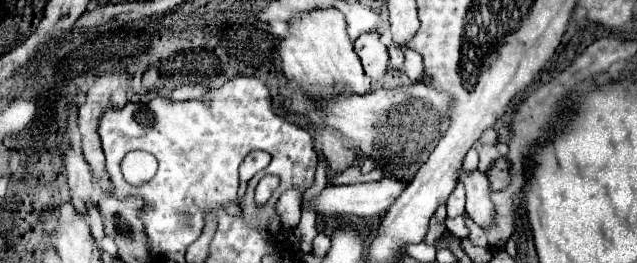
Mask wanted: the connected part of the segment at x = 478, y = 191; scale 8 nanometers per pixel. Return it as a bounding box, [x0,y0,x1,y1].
[459,171,495,227]

